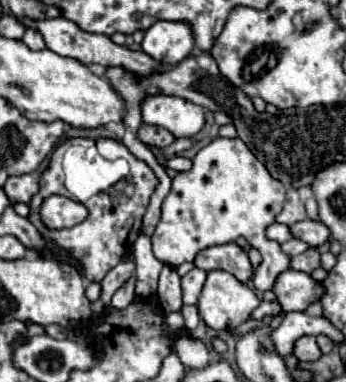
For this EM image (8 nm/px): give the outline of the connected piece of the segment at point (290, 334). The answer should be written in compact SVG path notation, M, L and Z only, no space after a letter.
M287 312L279 328L271 332L271 340L277 346L277 352L287 356L293 350L293 344L297 340L297 324L329 324L329 320L307 316L305 312Z

